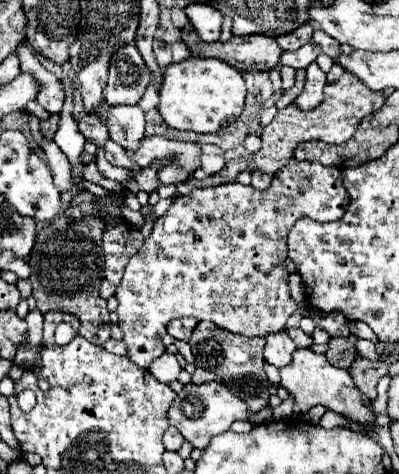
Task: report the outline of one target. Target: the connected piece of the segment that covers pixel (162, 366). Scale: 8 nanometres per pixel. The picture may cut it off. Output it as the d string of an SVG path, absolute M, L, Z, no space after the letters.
M163 352L151 366L149 366L149 372L159 380L159 382L173 382L177 378L177 374L181 372L181 366L177 362L177 358L169 352Z

